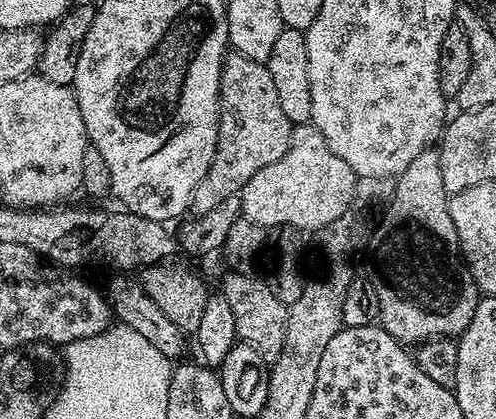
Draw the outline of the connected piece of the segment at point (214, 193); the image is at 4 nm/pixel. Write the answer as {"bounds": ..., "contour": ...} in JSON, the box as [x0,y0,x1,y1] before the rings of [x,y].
{"bounds":[189,51,292,216],"contour":[[[232,51],[223,66],[223,87],[219,94],[219,137],[217,150],[205,178],[193,190],[193,198],[189,209],[191,216],[209,214],[209,210],[217,210],[228,203],[227,200],[236,195],[269,162],[277,162],[291,148],[292,124],[285,118],[285,110],[281,110],[281,102],[277,102],[277,89],[273,86],[273,78],[269,78],[266,63],[245,58],[240,52]]]}

